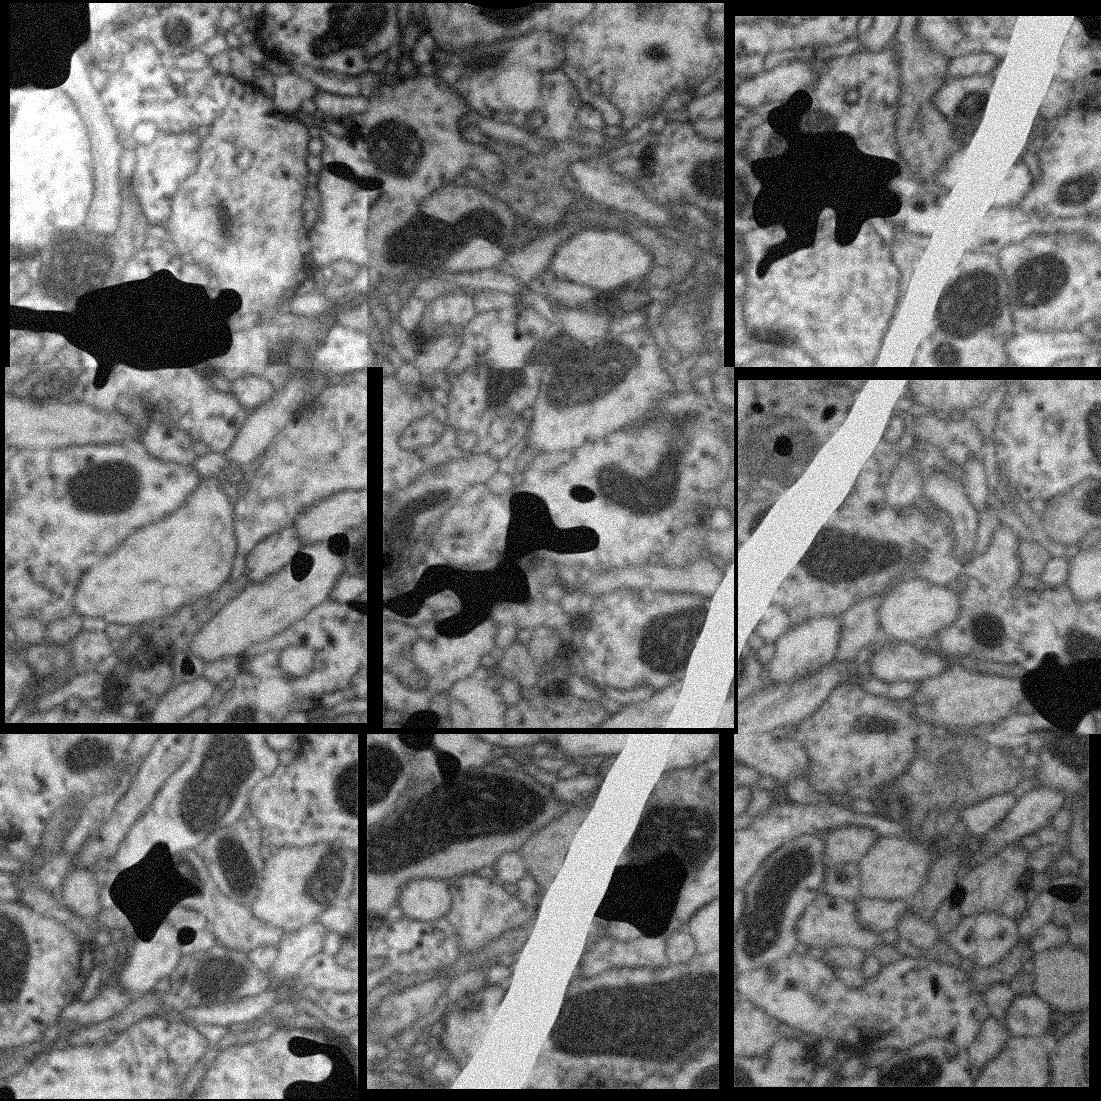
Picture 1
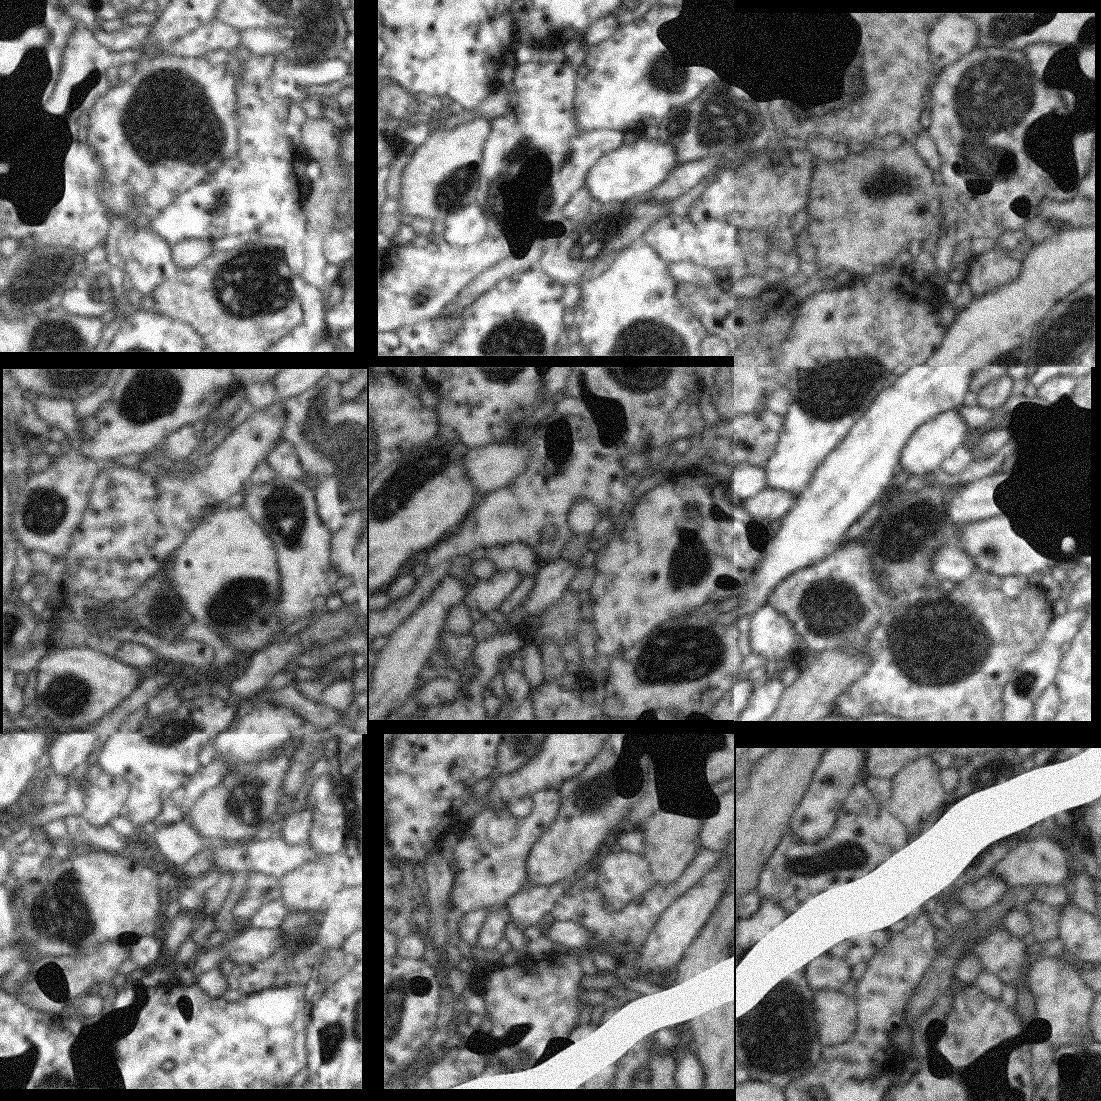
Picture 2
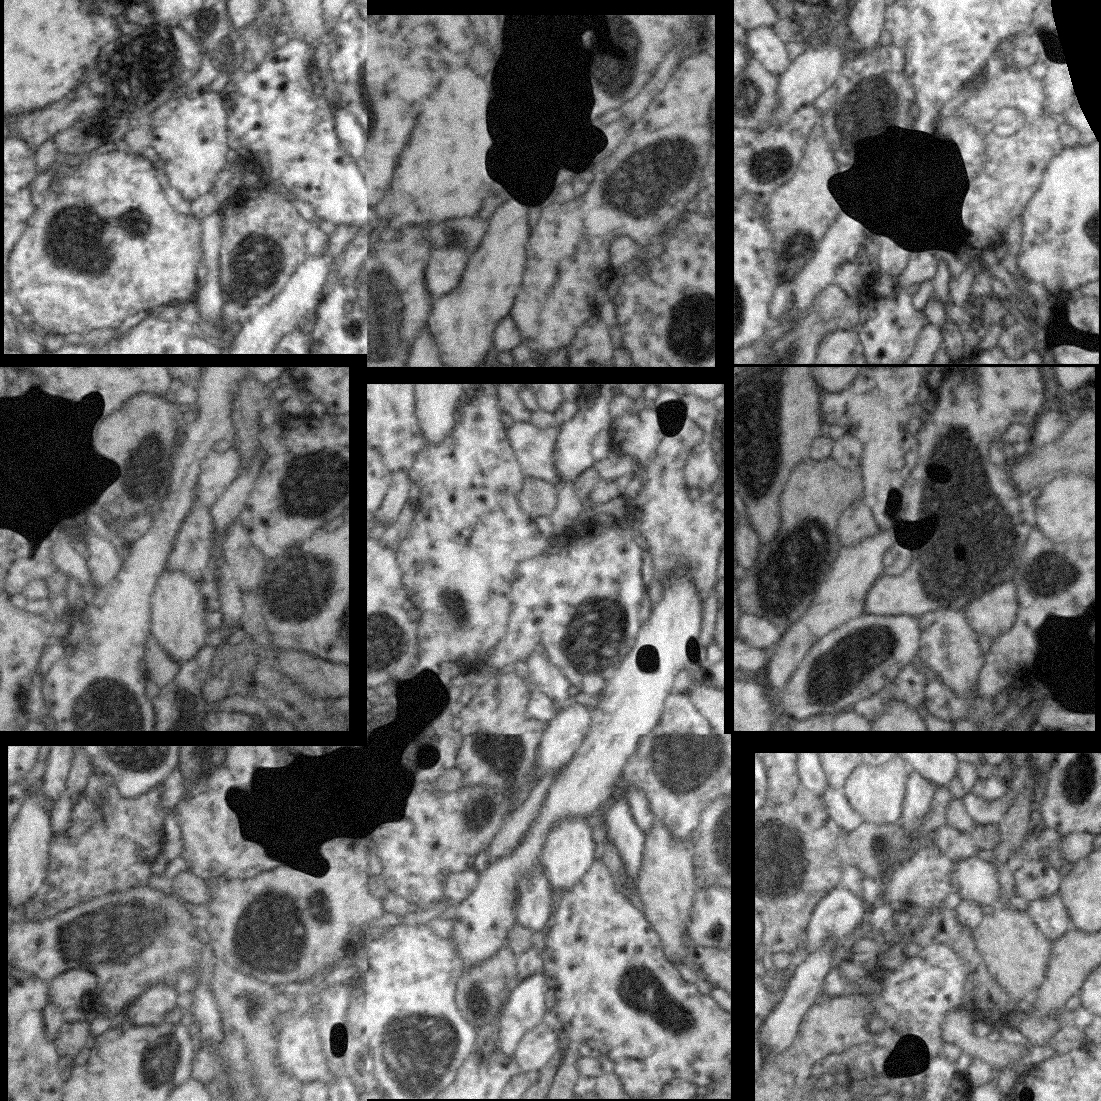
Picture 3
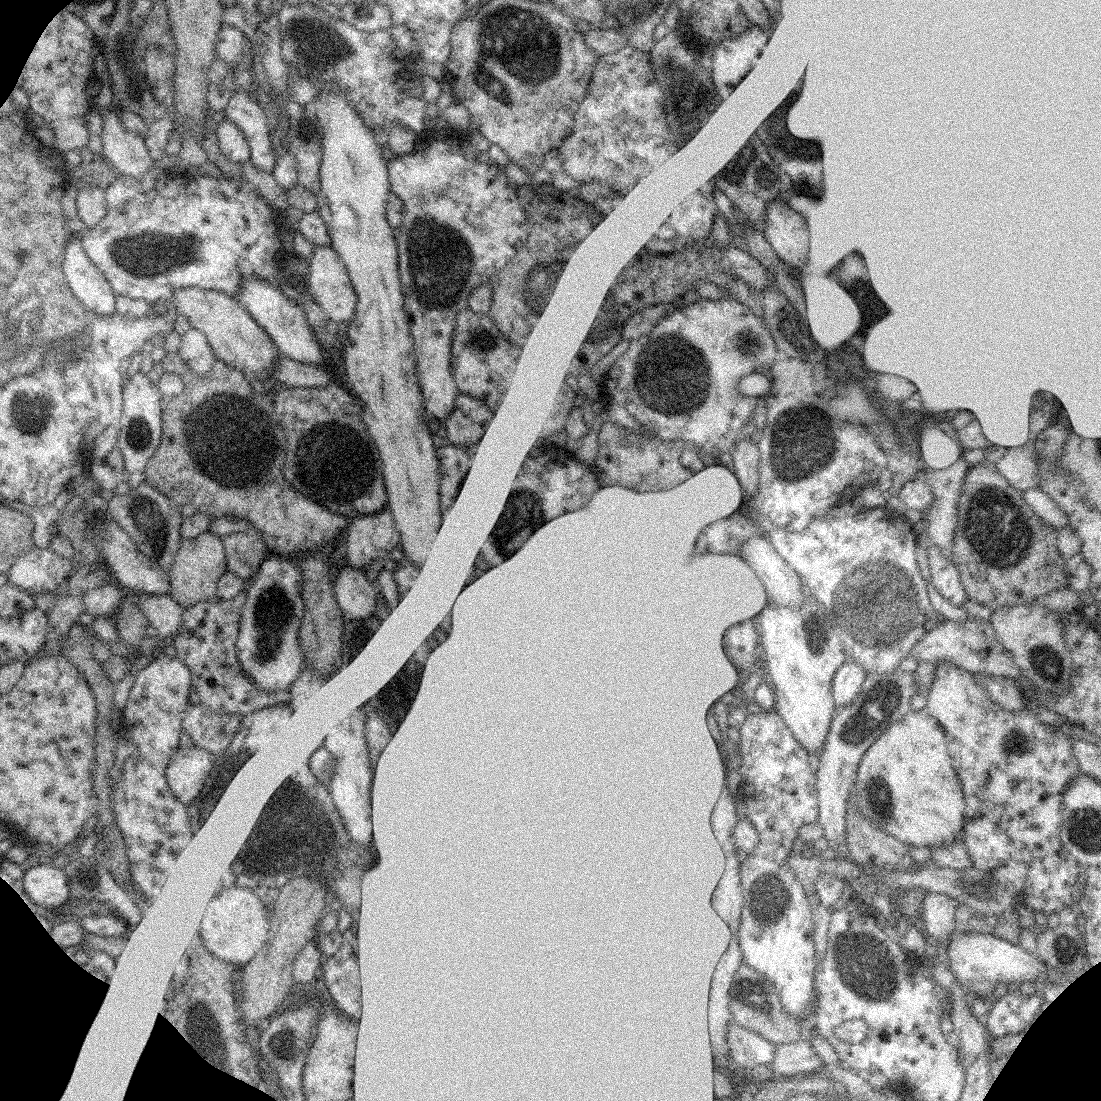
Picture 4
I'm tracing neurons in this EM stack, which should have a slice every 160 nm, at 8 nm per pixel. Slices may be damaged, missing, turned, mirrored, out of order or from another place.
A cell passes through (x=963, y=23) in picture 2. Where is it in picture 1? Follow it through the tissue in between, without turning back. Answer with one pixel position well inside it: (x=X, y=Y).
(x=1006, y=188)

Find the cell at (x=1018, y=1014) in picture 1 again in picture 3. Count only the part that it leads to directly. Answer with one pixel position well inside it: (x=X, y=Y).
(x=1049, y=913)

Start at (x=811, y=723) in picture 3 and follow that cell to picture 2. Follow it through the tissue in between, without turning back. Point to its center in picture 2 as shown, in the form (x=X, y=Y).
(x=884, y=760)

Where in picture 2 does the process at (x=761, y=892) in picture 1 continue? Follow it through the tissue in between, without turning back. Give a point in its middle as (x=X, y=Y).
(x=836, y=774)

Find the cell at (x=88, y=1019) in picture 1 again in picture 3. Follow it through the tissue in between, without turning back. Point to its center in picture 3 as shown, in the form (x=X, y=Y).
(x=866, y=19)

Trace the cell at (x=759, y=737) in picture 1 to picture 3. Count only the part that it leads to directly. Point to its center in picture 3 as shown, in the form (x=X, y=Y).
(x=782, y=859)

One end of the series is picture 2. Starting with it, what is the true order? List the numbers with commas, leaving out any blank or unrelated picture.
2, 4, 3, 1

